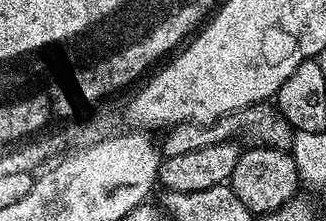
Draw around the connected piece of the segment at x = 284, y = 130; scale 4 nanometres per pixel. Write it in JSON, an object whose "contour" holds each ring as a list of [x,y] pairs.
{"contour":[[[257,102],[248,108],[240,108],[236,112],[226,114],[209,124],[200,122],[177,122],[165,131],[160,138],[160,154],[162,158],[180,156],[183,152],[196,152],[196,148],[204,148],[221,142],[239,142],[250,146],[267,146],[273,150],[289,151],[294,142],[296,131],[284,120],[277,105],[270,102]]]}

